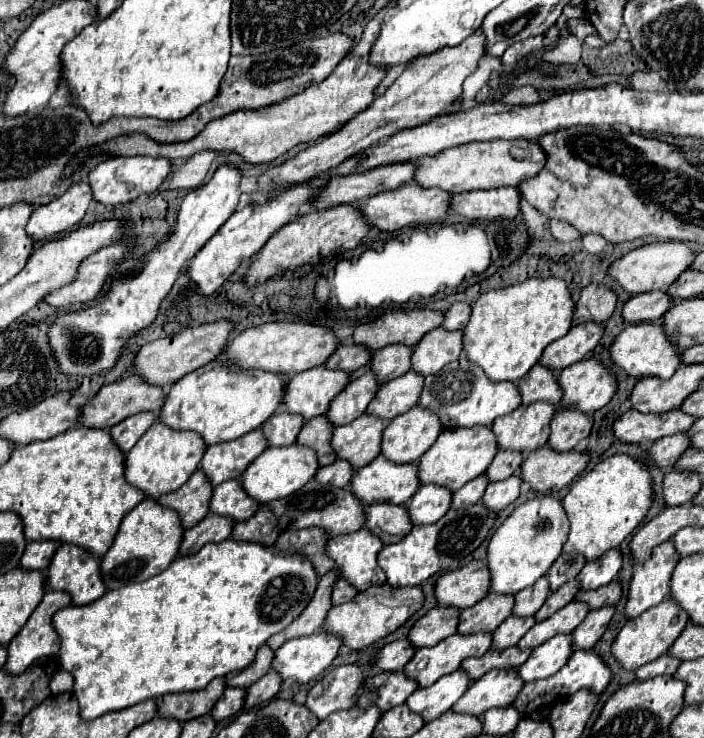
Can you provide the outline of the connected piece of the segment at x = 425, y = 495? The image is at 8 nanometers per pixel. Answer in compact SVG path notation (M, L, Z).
M418 488L416 494L410 498L410 502L406 504L412 524L432 524L440 520L448 512L450 498L452 498L452 492L444 492L444 488Z

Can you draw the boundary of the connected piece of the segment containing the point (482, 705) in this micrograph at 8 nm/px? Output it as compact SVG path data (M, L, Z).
M516 670L512 672L488 672L460 696L460 700L452 706L452 712L482 716L490 708L510 706L520 692L522 684L516 680Z

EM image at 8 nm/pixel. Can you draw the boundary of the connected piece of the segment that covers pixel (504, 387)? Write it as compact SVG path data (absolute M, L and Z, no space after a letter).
M464 356L456 362L446 364L440 372L424 378L424 386L420 392L418 406L434 412L444 430L452 428L472 428L472 426L490 426L496 418L510 414L520 404L520 394L516 392L516 384L492 384L476 364L468 364Z

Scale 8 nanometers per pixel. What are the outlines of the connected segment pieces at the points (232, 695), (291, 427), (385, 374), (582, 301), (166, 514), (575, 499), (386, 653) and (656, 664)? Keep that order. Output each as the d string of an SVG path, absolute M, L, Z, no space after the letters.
M226 688L224 694L218 698L214 708L210 710L210 716L214 722L222 722L230 716L236 716L244 706L244 690L242 688Z
M278 410L260 426L260 430L264 432L264 436L268 440L268 448L290 446L296 442L296 436L298 436L302 424L304 424L304 418Z
M402 344L374 350L370 358L370 372L376 376L376 382L386 384L392 378L406 374L410 370L410 354L412 348Z
M590 284L580 292L580 298L574 308L574 318L572 326L584 324L584 322L606 322L616 306L616 294L604 288L602 284Z
M142 500L134 510L130 510L122 518L118 534L100 562L100 576L106 588L118 590L134 582L144 582L166 570L168 564L176 558L182 532L184 530L180 528L180 520L176 520L176 512L160 508L156 500Z
M614 454L596 464L564 496L564 510L570 520L570 534L562 548L564 554L584 554L588 562L614 550L634 532L652 504L652 480L644 464L628 454Z
M396 640L396 642L390 642L386 644L376 660L372 660L372 670L382 670L382 672L398 672L404 668L404 664L412 658L414 654L414 646L410 646L408 640Z
M664 654L664 656L656 658L654 662L644 664L642 668L638 668L636 670L636 680L650 680L650 678L656 678L656 676L662 676L662 674L672 676L678 666L680 666L680 660Z

